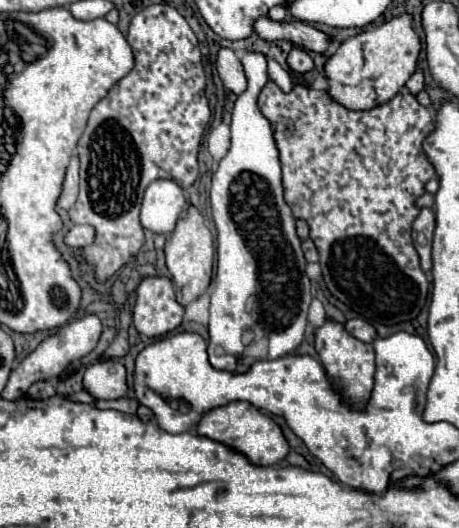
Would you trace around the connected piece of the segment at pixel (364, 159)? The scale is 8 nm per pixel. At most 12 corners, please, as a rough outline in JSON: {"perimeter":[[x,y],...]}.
{"perimeter":[[268,82],[258,108],[328,290],[418,316],[434,118]]}

